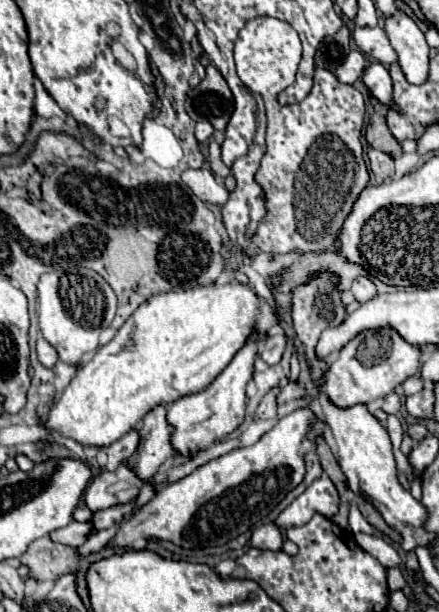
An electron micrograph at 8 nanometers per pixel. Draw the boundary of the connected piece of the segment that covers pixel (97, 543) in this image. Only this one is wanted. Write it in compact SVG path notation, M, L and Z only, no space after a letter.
M112 526L112 528L108 528L108 530L98 530L98 532L94 532L76 552L78 552L80 556L86 556L86 554L92 554L92 552L102 550L102 548L114 538L114 534L116 534L118 528L120 528L120 526Z

